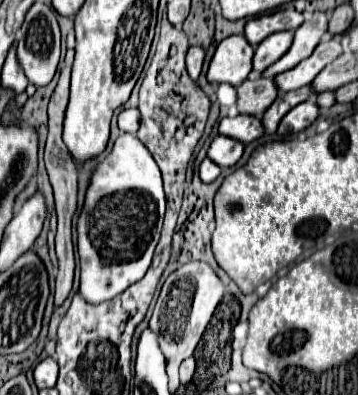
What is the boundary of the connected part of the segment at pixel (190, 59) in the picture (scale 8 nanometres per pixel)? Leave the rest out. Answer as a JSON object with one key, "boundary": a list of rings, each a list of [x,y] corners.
{"boundary":[[[189,47],[187,49],[187,61],[185,61],[185,65],[187,65],[187,73],[189,73],[189,77],[193,77],[193,81],[201,73],[203,57],[205,57],[205,51],[201,47]]]}

